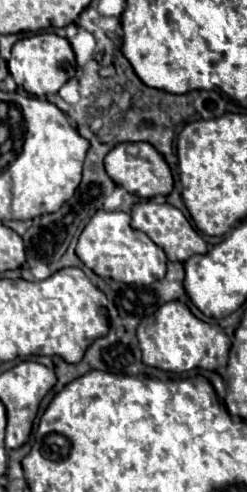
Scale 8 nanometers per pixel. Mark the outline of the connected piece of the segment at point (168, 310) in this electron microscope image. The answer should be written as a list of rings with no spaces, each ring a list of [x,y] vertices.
[[[170,301],[164,303],[152,317],[146,317],[138,325],[138,341],[142,349],[144,365],[158,367],[172,373],[190,371],[194,367],[218,371],[228,363],[230,339],[220,325],[210,325],[200,321],[184,303]]]

